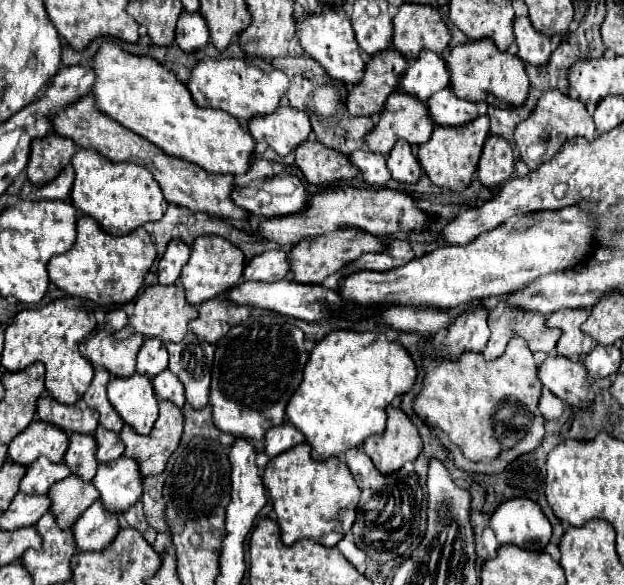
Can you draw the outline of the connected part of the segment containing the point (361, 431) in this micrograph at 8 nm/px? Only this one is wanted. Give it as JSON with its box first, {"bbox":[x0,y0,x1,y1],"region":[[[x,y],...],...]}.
{"bbox":[266,332,416,460],"region":[[[330,332],[310,352],[304,380],[286,406],[286,418],[292,426],[284,422],[266,432],[268,458],[294,448],[304,438],[312,448],[314,460],[328,460],[360,446],[368,436],[386,428],[386,406],[394,396],[408,392],[414,380],[416,366],[402,344],[388,340],[380,332]]]}

